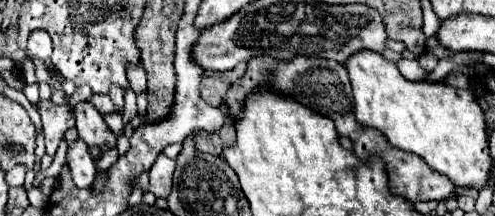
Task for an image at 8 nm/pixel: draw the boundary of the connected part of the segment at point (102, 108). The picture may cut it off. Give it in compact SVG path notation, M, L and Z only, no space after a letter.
M93 95L89 101L93 101L93 105L97 107L97 111L101 115L107 115L107 113L119 113L119 109L115 107L115 103L111 101L109 95Z

